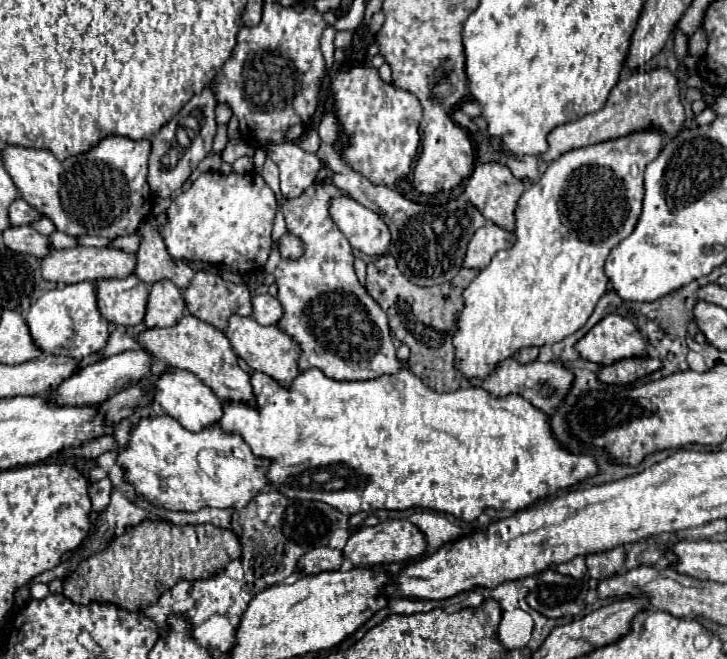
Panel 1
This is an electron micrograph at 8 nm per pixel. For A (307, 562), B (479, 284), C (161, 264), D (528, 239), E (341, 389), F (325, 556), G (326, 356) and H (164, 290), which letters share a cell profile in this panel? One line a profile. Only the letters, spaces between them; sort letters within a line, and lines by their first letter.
A F
B D
C
E
G
H

